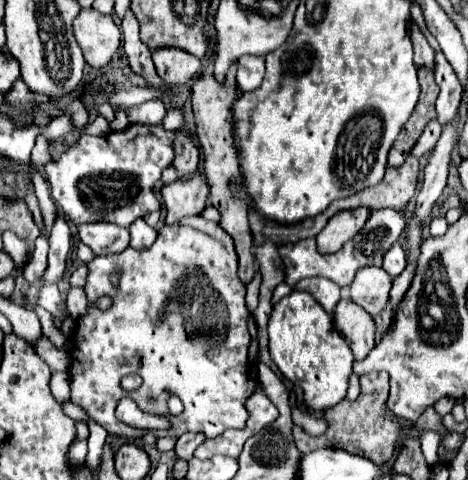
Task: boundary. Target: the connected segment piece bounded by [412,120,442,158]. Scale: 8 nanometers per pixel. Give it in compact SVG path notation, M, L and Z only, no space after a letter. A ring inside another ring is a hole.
M430 120L430 122L426 124L426 128L424 128L424 132L422 132L422 136L420 136L420 140L418 140L416 146L412 148L412 154L414 154L416 158L420 158L420 156L432 152L432 150L436 148L436 142L438 142L440 134L442 134L440 124L436 124L436 120Z

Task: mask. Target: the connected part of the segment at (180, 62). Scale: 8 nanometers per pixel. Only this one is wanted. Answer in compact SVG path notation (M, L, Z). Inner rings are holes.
M170 46L154 48L152 60L156 64L156 72L168 86L190 82L194 76L200 74L200 68L202 68L202 62L196 56Z

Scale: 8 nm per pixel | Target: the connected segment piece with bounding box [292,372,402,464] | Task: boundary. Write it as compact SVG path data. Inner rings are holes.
M368 372L360 376L360 396L354 402L344 398L340 404L324 410L324 420L328 422L328 430L324 434L310 436L300 426L292 428L296 448L300 452L312 452L316 448L338 448L368 458L374 464L388 462L394 450L400 446L402 432L400 432L400 424L396 422L396 416L392 412L386 412L386 398L388 398L386 372Z

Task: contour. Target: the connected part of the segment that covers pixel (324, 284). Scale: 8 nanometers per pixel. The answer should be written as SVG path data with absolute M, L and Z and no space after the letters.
M304 278L304 280L300 280L294 286L294 290L302 290L302 292L312 294L316 298L316 302L320 302L322 308L328 314L332 314L334 306L342 298L340 286L338 284L332 284L332 280L328 280L328 278Z

